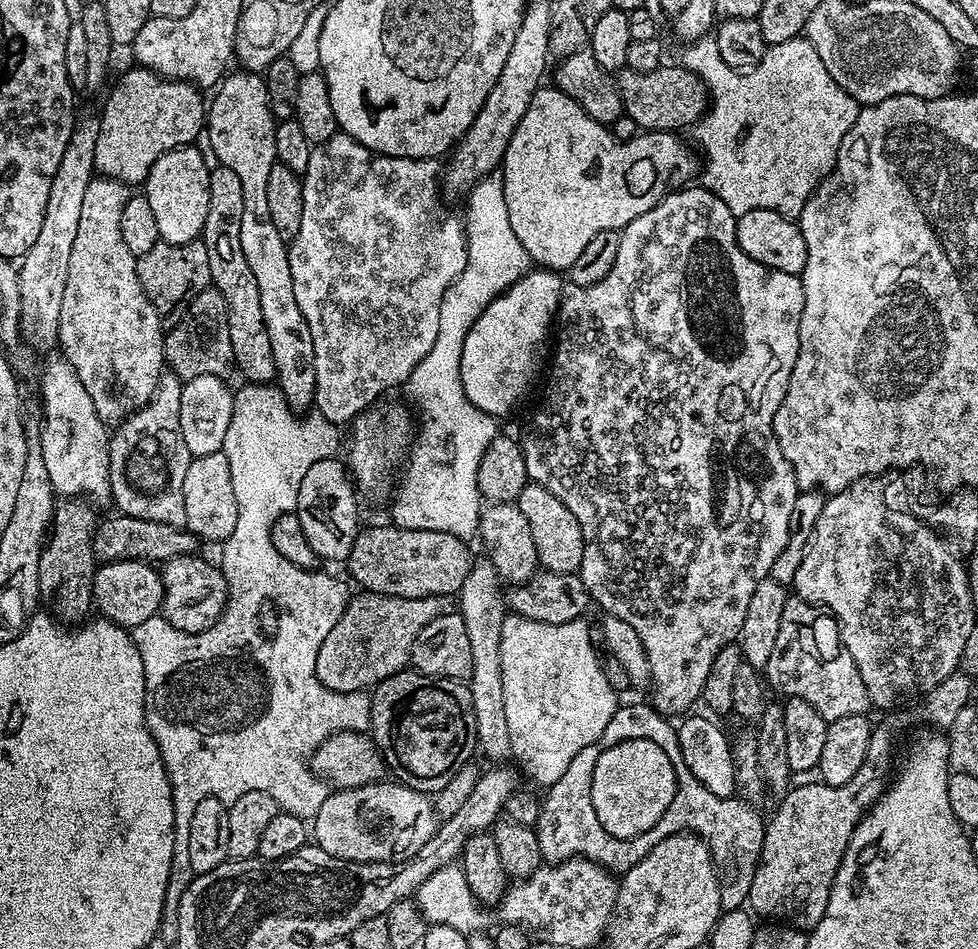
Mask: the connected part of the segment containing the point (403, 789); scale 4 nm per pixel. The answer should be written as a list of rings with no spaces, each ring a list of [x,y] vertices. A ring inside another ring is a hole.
[[[377,782],[357,788],[342,788],[333,791],[330,802],[324,804],[322,810],[318,810],[310,828],[315,847],[326,850],[326,854],[334,858],[353,860],[359,864],[362,862],[392,862],[397,858],[410,857],[418,850],[422,850],[422,846],[430,842],[430,838],[436,833],[438,827],[438,817],[433,801],[425,793],[407,788],[405,784],[388,783]]]

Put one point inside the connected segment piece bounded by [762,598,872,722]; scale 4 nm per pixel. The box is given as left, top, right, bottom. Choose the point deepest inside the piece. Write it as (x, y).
(808, 661)

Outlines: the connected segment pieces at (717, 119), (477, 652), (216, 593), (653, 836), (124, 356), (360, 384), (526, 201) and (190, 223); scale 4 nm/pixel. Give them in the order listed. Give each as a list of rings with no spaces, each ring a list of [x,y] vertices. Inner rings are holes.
[[[711,35],[703,36],[700,40],[691,41],[685,48],[688,49],[684,52],[683,67],[699,74],[701,82],[708,87],[710,97],[707,112],[694,125],[696,140],[700,143],[701,150],[704,151],[704,160],[702,156],[703,187],[707,188],[709,192],[726,194],[730,210],[736,217],[746,214],[746,210],[774,210],[785,216],[787,220],[796,220],[802,214],[802,206],[806,206],[812,192],[822,183],[824,177],[830,175],[832,167],[836,165],[838,150],[842,146],[842,138],[846,138],[850,126],[854,126],[861,105],[857,104],[853,96],[846,94],[846,90],[842,90],[842,86],[838,86],[838,82],[834,82],[834,78],[830,78],[830,70],[826,70],[822,58],[818,58],[818,50],[814,50],[814,46],[803,35],[765,47],[762,62],[758,62],[758,66],[754,66],[748,72],[739,72],[730,66],[726,66],[726,62],[722,62],[722,54],[718,54],[718,46]]]
[[[480,558],[472,565],[472,569],[466,576],[458,593],[458,611],[462,622],[466,622],[466,635],[470,637],[470,654],[474,657],[472,674],[466,683],[472,701],[474,702],[474,722],[476,723],[476,742],[479,751],[485,752],[492,762],[504,762],[511,757],[510,725],[506,723],[506,697],[502,691],[502,622],[506,615],[506,596],[502,591],[502,581],[494,566],[486,558]]]
[[[200,554],[179,556],[173,560],[165,560],[162,565],[164,577],[164,607],[162,615],[170,626],[183,632],[198,634],[223,614],[228,601],[228,587],[226,578],[221,574],[219,567],[208,560],[203,560]]]
[[[621,703],[617,707],[614,718],[610,718],[606,730],[602,730],[602,738],[586,746],[586,750],[582,750],[582,754],[578,754],[578,758],[570,762],[566,774],[562,774],[562,778],[550,785],[545,791],[548,793],[542,796],[535,827],[541,857],[547,863],[561,864],[564,860],[573,860],[580,856],[584,860],[593,860],[596,864],[601,864],[613,874],[623,874],[629,872],[638,862],[642,862],[642,858],[646,858],[646,854],[650,854],[650,850],[654,850],[654,846],[658,846],[662,838],[679,832],[695,832],[708,843],[712,860],[716,864],[716,875],[720,877],[721,909],[724,912],[743,909],[748,903],[750,885],[754,883],[754,870],[758,870],[762,854],[765,817],[760,817],[744,800],[718,798],[718,794],[710,794],[710,790],[706,790],[706,786],[702,786],[702,782],[698,782],[698,778],[690,774],[690,766],[682,762],[682,750],[678,746],[676,728],[668,724],[671,723],[661,716],[651,703]],[[630,736],[646,736],[668,748],[668,754],[676,764],[676,770],[672,774],[676,776],[678,798],[672,804],[670,812],[658,816],[648,828],[630,836],[618,836],[602,824],[598,812],[592,812],[588,784],[592,772],[592,758],[598,756],[598,746],[610,746],[620,738]]]
[[[97,175],[90,182],[90,186],[86,186],[86,195],[82,201],[82,215],[78,221],[78,234],[74,237],[74,247],[70,254],[70,274],[66,274],[66,291],[62,297],[62,314],[58,326],[58,334],[60,335],[58,348],[64,351],[61,352],[63,359],[67,360],[68,365],[78,374],[78,382],[82,382],[82,386],[86,386],[86,394],[90,394],[90,398],[94,398],[94,410],[98,414],[98,418],[102,418],[104,423],[109,426],[119,424],[130,414],[137,412],[139,408],[144,408],[146,402],[150,402],[150,398],[156,393],[156,388],[160,385],[160,377],[166,372],[164,362],[165,329],[161,325],[160,315],[154,310],[150,298],[146,298],[146,294],[142,290],[142,282],[138,282],[138,274],[136,273],[138,258],[134,254],[130,254],[126,242],[122,242],[122,206],[126,206],[129,195],[129,185],[122,183],[121,180],[112,180],[109,176]]]
[[[336,131],[328,140],[312,145],[310,166],[306,166],[302,179],[302,226],[298,226],[298,234],[288,244],[287,258],[290,262],[290,279],[294,281],[294,302],[298,302],[298,310],[302,310],[302,318],[306,318],[306,326],[310,326],[310,338],[314,342],[315,411],[332,424],[348,426],[361,412],[373,407],[383,392],[399,384],[400,387],[407,385],[414,366],[418,366],[418,362],[430,354],[430,346],[434,346],[434,338],[438,338],[438,314],[442,314],[442,298],[458,274],[466,270],[468,243],[463,219],[457,213],[455,216],[452,212],[444,211],[444,204],[440,201],[442,164],[439,159],[411,160],[382,156],[379,152],[371,152],[345,132]]]
[[[539,88],[506,146],[502,165],[506,214],[510,214],[510,227],[518,242],[526,246],[529,261],[554,272],[571,270],[578,254],[598,234],[606,230],[620,232],[634,218],[660,203],[663,196],[685,187],[695,172],[697,175],[698,160],[678,137],[676,132],[641,131],[629,140],[619,140],[605,125],[590,118],[561,88]]]
[[[196,146],[170,150],[148,171],[142,195],[150,202],[163,243],[185,244],[197,239],[204,231],[206,214],[210,210],[210,164],[204,161]]]

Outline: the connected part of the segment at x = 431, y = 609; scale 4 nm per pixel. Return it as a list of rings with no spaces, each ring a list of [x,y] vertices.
[[[363,590],[357,593],[353,600],[349,599],[340,609],[340,617],[338,622],[334,622],[334,630],[330,630],[330,634],[326,634],[326,638],[320,641],[316,659],[316,677],[322,686],[326,686],[332,692],[368,690],[377,682],[405,671],[412,658],[414,638],[422,634],[422,626],[426,626],[442,612],[441,601],[430,596],[424,598],[388,597]]]

